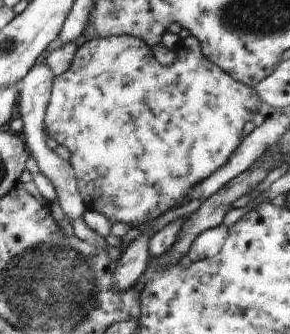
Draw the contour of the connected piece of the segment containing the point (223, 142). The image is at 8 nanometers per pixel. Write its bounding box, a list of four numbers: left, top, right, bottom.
[44,35,261,228]

